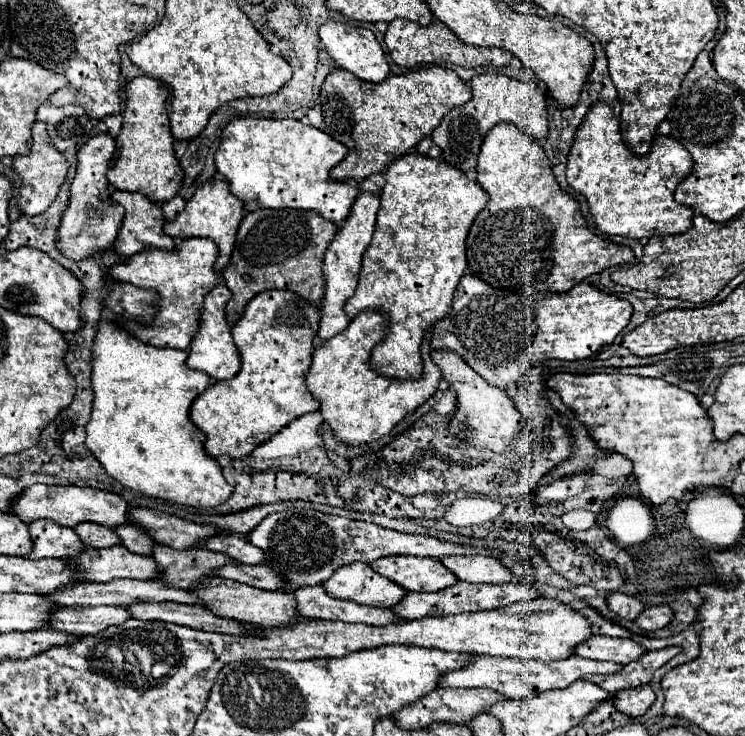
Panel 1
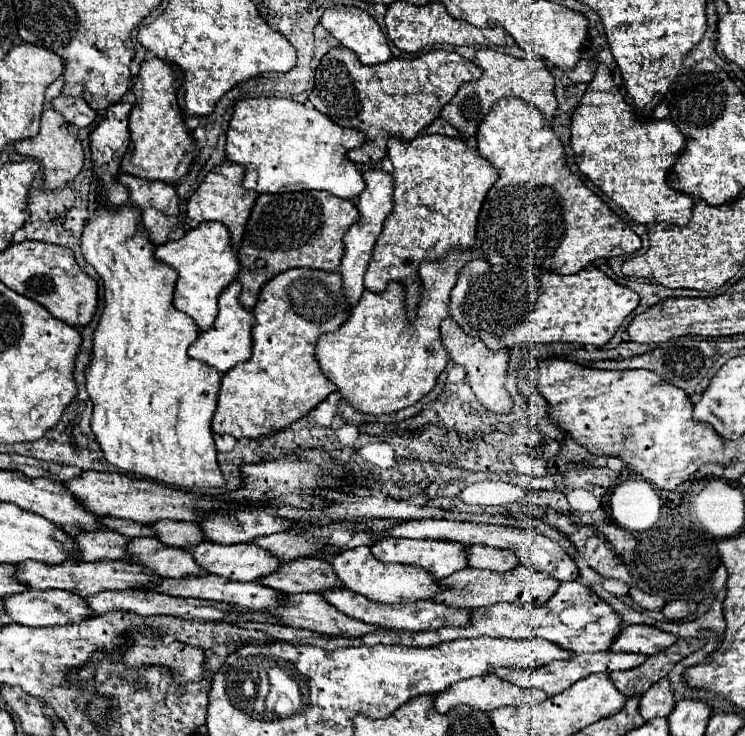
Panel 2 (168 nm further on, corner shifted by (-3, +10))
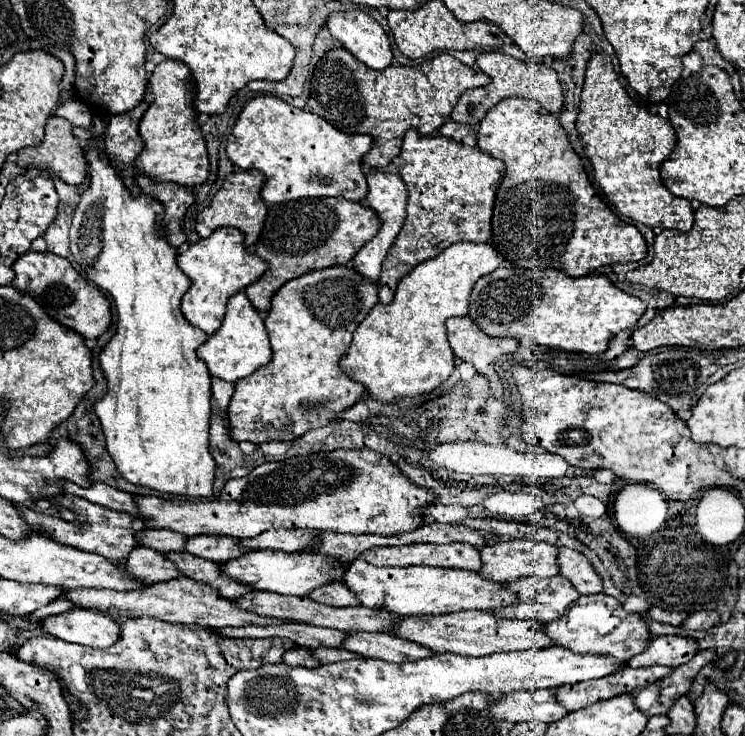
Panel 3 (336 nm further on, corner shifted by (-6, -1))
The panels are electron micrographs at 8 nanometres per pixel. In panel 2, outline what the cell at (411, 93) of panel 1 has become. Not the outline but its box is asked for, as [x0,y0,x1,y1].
[308,48,482,164]

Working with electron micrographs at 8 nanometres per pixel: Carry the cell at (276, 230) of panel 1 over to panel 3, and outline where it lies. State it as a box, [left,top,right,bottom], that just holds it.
[245,197,381,313]

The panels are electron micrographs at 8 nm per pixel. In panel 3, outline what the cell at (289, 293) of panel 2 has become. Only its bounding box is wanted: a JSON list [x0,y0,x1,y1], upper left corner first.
[227,265,379,445]

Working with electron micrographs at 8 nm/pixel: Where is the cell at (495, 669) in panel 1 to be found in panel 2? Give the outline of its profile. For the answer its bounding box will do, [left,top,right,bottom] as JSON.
[494,652,646,696]

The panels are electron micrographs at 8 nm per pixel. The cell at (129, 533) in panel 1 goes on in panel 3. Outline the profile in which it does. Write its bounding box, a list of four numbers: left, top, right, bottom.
[187,535,249,561]

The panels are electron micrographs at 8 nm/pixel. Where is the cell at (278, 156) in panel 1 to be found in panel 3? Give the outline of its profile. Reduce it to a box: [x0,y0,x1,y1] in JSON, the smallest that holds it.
[227,95,373,203]

